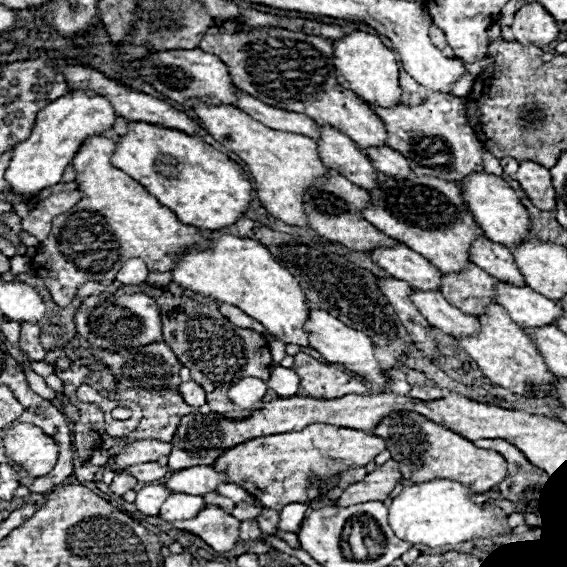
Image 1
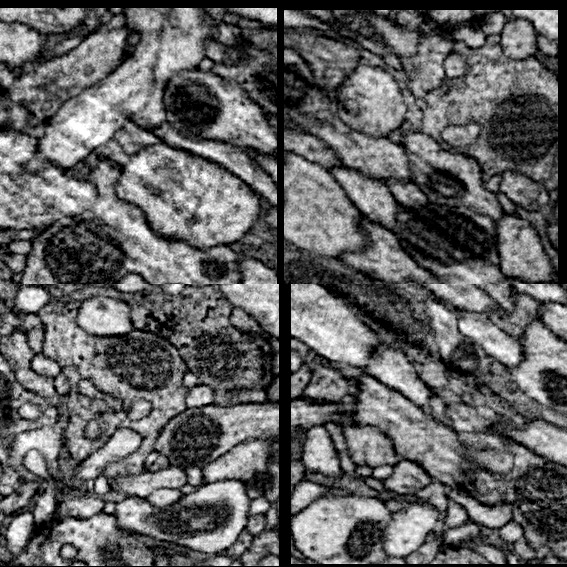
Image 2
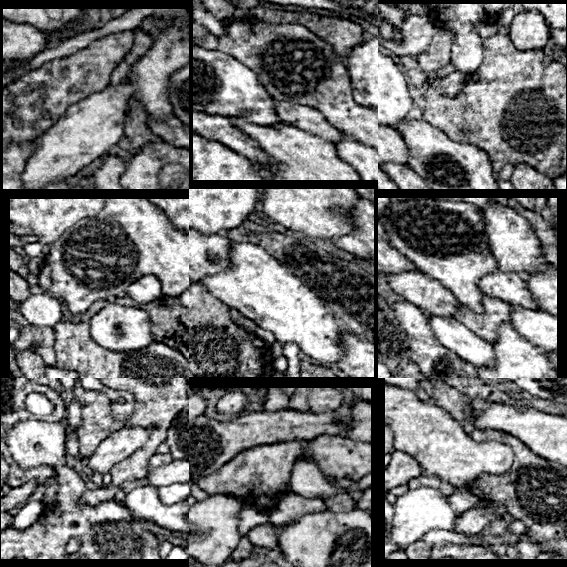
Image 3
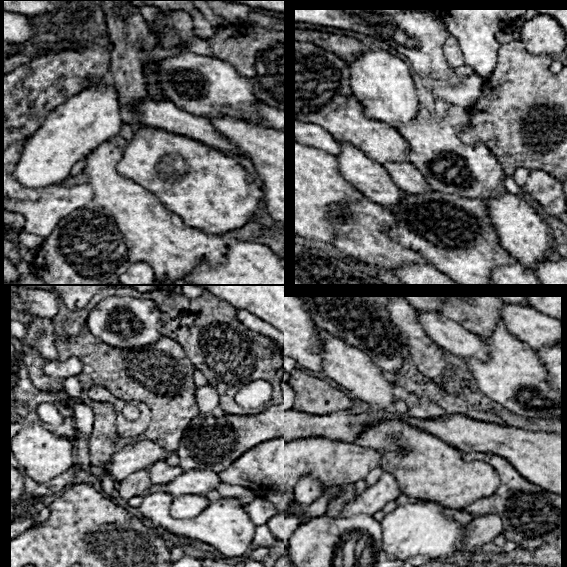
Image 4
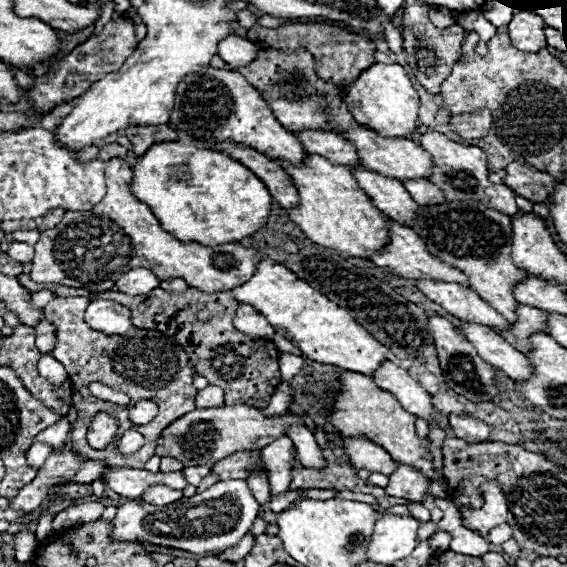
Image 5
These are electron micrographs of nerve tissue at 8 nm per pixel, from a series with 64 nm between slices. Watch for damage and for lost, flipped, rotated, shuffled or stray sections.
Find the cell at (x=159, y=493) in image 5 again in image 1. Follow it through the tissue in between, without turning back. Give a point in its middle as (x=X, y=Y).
(x=181, y=507)

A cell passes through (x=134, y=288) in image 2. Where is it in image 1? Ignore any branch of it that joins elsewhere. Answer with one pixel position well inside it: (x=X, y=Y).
(x=134, y=272)

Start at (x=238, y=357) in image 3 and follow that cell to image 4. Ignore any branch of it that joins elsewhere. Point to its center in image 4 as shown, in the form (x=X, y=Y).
(x=230, y=357)

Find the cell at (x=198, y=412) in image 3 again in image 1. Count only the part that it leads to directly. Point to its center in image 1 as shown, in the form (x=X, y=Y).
(x=194, y=395)

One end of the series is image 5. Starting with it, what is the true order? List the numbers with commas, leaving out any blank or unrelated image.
5, 2, 3, 4, 1

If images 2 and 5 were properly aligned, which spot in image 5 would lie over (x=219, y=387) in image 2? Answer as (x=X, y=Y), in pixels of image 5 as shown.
(x=224, y=388)

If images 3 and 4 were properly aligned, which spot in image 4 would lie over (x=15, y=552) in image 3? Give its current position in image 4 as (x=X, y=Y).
(x=24, y=562)

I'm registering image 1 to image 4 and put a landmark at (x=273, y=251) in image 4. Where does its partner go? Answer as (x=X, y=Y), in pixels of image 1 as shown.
(x=270, y=250)

